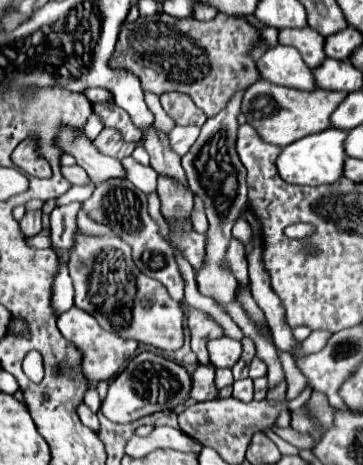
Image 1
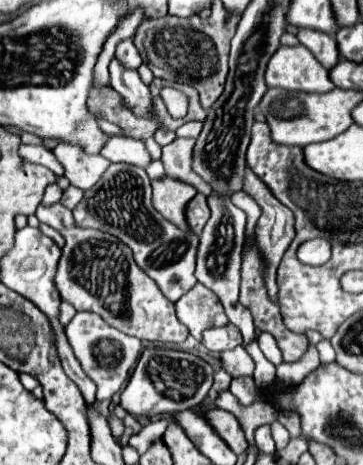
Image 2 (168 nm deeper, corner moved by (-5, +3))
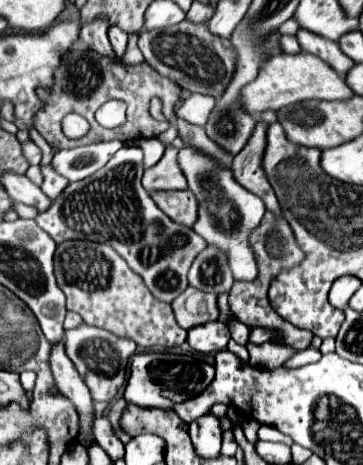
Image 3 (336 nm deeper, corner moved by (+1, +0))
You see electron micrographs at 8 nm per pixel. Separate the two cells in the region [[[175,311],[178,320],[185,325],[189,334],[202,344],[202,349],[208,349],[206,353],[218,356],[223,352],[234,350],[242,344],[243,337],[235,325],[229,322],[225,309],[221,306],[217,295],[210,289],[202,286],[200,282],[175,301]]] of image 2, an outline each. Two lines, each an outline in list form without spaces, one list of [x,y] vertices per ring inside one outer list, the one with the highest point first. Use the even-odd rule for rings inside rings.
[[[196,282],[190,291],[175,301],[175,311],[178,320],[198,342],[202,342],[204,331],[224,327],[229,322],[217,295],[200,282]]]
[[[228,322],[224,327],[211,328],[204,331],[202,349],[208,349],[206,353],[218,356],[223,352],[234,350],[241,346],[243,337],[235,325]]]

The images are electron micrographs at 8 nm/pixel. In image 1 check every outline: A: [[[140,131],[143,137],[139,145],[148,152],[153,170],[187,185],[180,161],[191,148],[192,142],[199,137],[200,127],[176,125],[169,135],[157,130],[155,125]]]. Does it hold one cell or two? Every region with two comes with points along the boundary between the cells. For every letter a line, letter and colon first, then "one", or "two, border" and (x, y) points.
A: two, border (168, 135), (170, 147), (180, 157)

